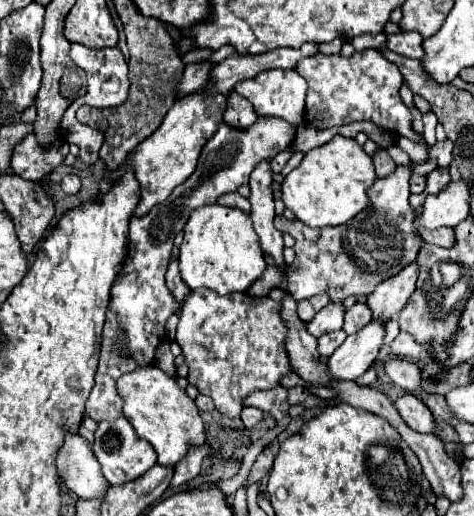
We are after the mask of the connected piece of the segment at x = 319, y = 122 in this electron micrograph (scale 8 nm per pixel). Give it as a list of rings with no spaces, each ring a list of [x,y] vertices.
[[[376,49],[356,51],[350,57],[344,55],[314,55],[300,59],[296,71],[308,81],[306,91],[306,117],[320,129],[348,125],[354,121],[374,121],[376,125],[418,141],[418,133],[412,129],[412,113],[400,99],[402,75],[398,67],[386,61]]]

